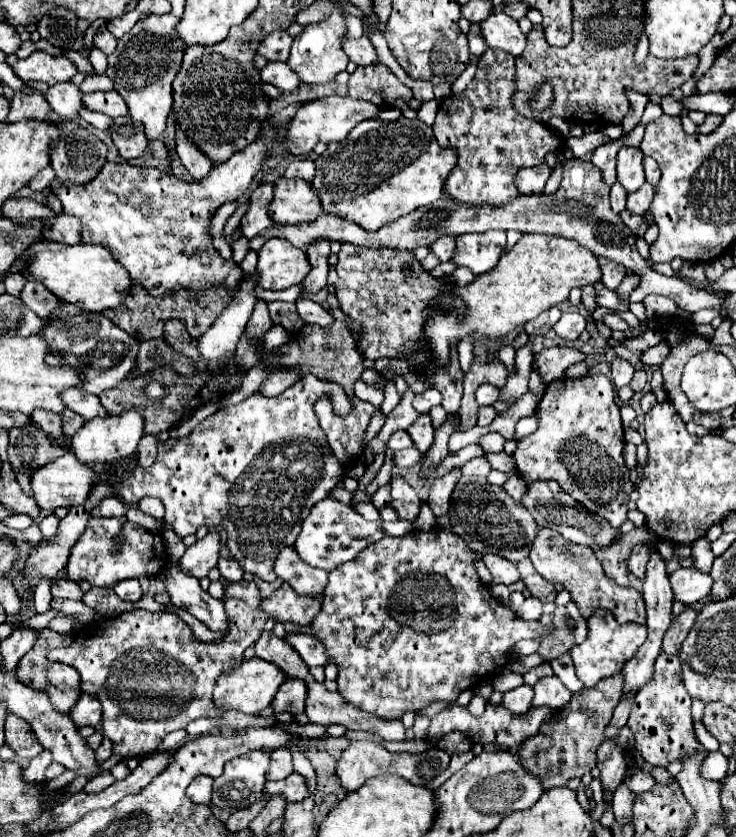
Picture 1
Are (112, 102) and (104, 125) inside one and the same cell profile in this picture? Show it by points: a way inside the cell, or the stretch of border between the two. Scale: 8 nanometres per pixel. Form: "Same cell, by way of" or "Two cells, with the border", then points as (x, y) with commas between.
Two cells, with the border (83, 105), (92, 111), (104, 113), (114, 118)

